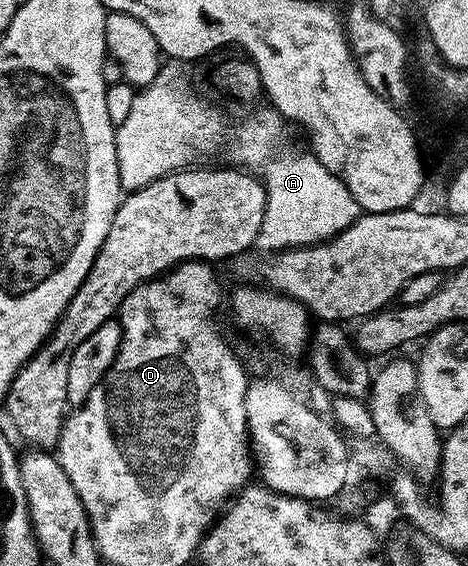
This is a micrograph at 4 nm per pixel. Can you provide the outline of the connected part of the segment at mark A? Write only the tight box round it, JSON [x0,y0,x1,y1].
[115,61,362,252]

